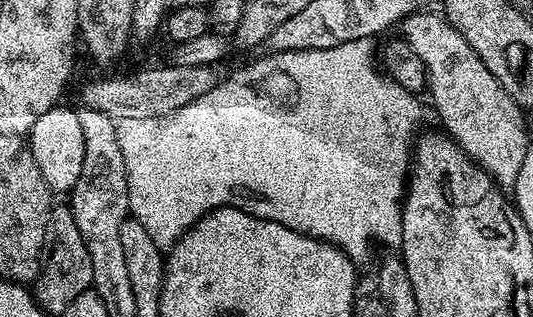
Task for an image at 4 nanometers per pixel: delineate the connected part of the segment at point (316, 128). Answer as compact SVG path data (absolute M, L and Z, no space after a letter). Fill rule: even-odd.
M356 39L325 50L268 52L265 58L260 58L257 62L234 71L229 78L225 77L206 95L198 96L192 103L178 108L172 114L154 119L121 121L116 128L116 139L122 148L122 160L126 160L128 212L131 217L138 220L138 224L142 224L142 228L146 228L146 232L150 232L150 240L154 240L156 247L162 252L171 250L176 241L198 219L223 206L233 206L247 214L268 218L271 222L282 224L299 234L317 238L319 242L328 242L353 260L366 257L372 242L381 242L382 245L392 248L399 247L402 240L404 192L410 177L414 135L421 129L419 126L424 118L424 106L419 102L421 99L406 88L396 90L396 142L384 142L384 138L392 138L392 134L384 134L384 130L392 130L392 122L384 122L384 86L388 86L388 110L392 110L392 79L379 69L368 70L370 46L364 46L367 40Z

